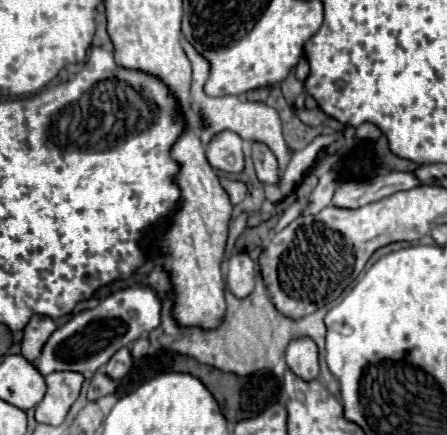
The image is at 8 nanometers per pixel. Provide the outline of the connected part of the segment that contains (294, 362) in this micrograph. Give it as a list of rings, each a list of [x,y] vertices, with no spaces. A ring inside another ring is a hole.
[[[309,336],[293,338],[285,350],[287,366],[303,380],[313,380],[319,376],[317,346]]]

